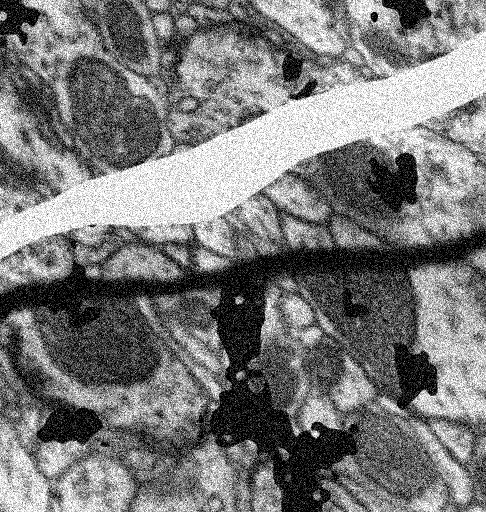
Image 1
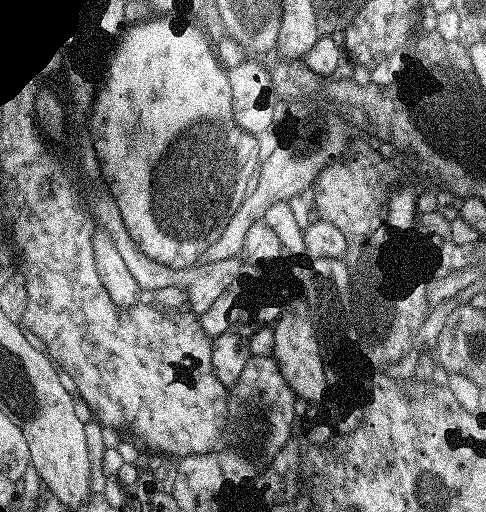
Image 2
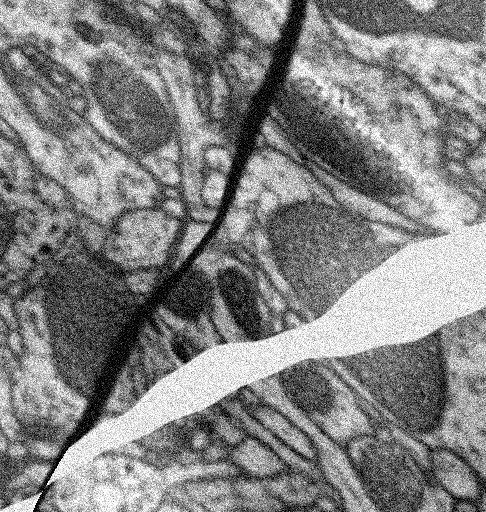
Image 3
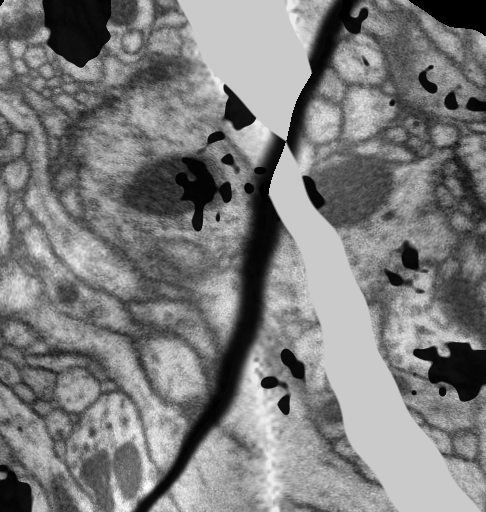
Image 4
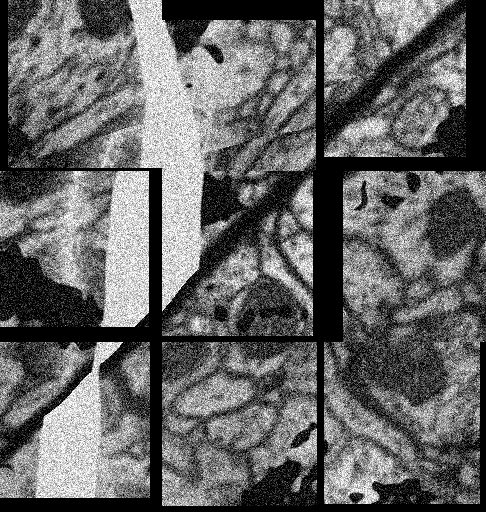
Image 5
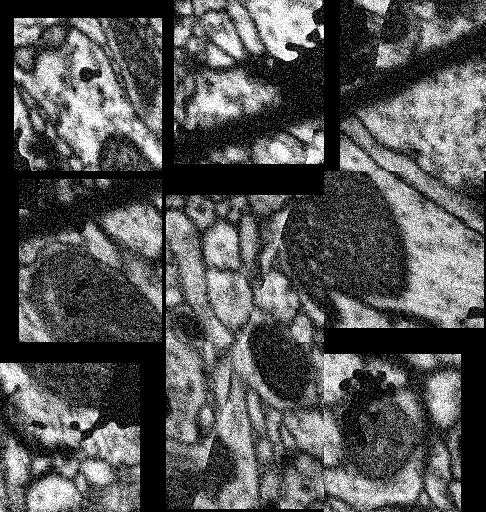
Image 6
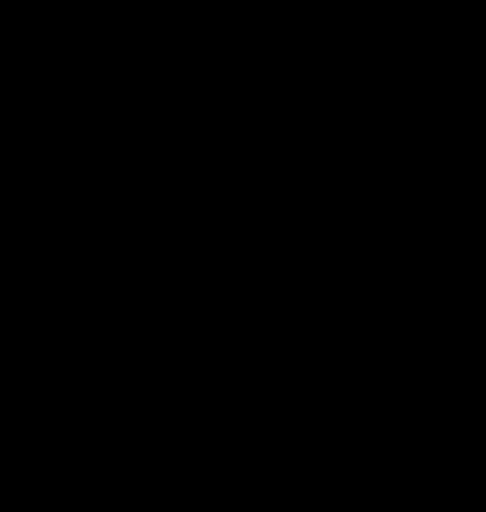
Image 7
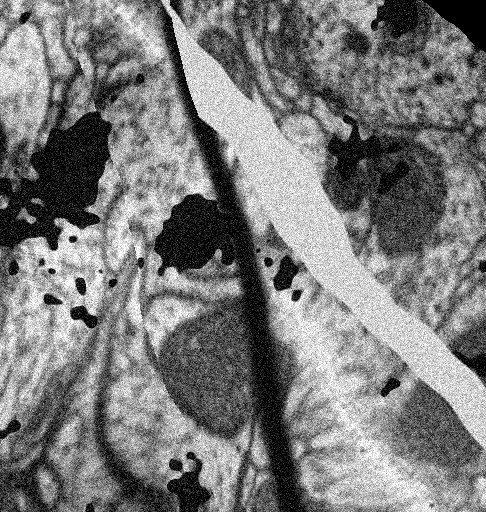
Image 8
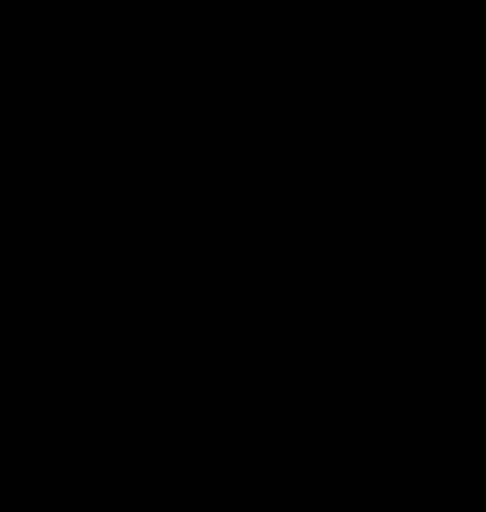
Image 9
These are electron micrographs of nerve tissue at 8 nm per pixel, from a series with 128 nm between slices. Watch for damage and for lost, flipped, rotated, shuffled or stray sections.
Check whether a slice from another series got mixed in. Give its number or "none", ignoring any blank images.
4

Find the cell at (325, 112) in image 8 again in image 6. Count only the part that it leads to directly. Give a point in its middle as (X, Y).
(98, 245)

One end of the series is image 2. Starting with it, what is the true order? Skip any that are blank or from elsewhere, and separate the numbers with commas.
2, 8, 6, 1, 3, 5

